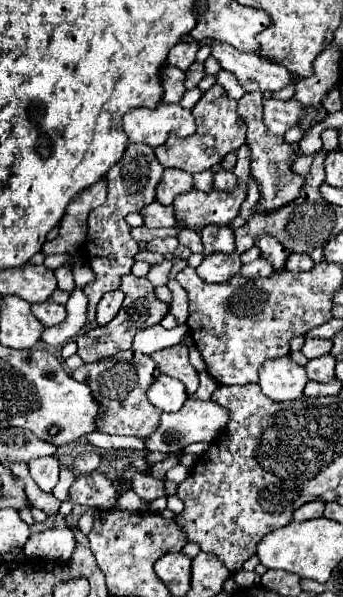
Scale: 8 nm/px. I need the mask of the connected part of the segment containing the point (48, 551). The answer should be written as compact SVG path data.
M51 528L44 532L34 533L29 542L23 546L25 556L43 558L55 562L67 562L75 548L75 536L71 528Z

